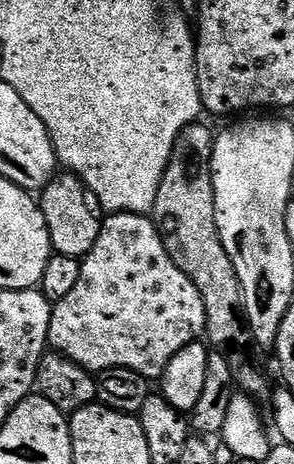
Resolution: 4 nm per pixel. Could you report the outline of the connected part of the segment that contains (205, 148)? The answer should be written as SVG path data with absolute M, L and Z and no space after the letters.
M203 124L186 125L179 132L167 170L163 172L163 182L157 191L153 220L173 263L185 271L197 287L201 303L205 303L206 340L214 352L223 353L229 359L229 371L233 371L236 390L257 403L267 403L273 396L273 384L266 371L258 369L261 353L243 316L241 283L237 279L237 271L233 271L233 259L229 259L221 243L215 218L211 160L216 134Z

